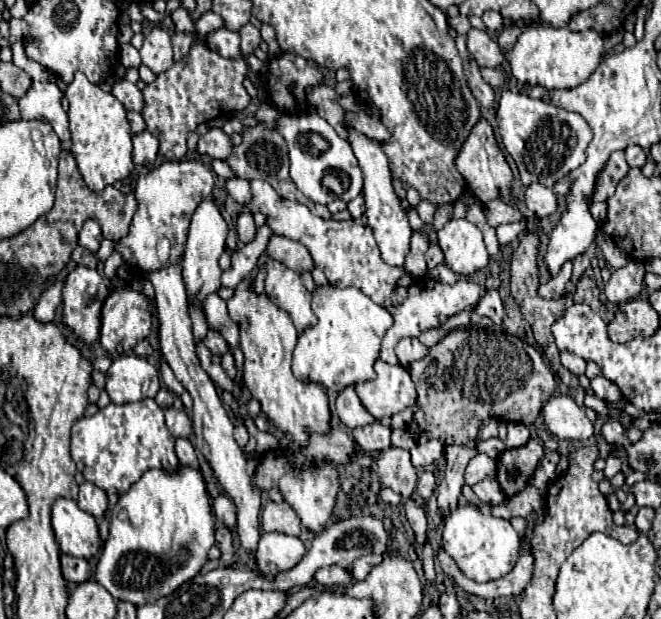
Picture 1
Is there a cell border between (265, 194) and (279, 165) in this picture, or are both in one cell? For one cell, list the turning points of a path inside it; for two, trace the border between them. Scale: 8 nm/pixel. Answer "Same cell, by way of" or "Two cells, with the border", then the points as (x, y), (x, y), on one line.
Two cells, with the border (250, 182), (255, 179), (267, 181), (281, 197), (300, 201), (309, 208), (311, 213), (323, 219), (332, 218)

